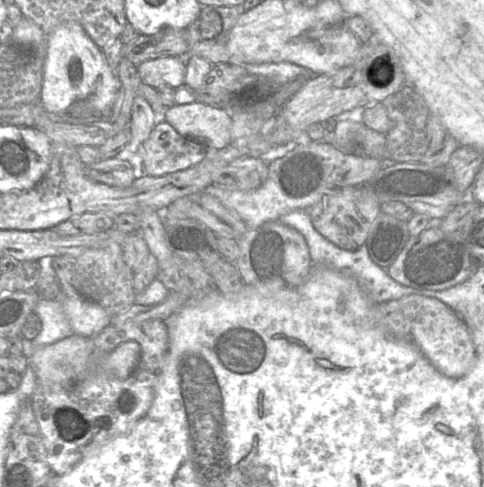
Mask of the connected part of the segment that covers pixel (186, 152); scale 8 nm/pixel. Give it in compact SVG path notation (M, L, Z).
M159 119L143 143L143 174L160 177L188 169L203 161L210 149L202 141L184 137Z

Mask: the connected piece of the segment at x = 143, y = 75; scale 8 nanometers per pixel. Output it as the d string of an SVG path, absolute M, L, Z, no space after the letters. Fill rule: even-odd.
M166 56L150 59L137 66L141 82L155 89L171 86L178 89L184 86L186 61L179 56Z

